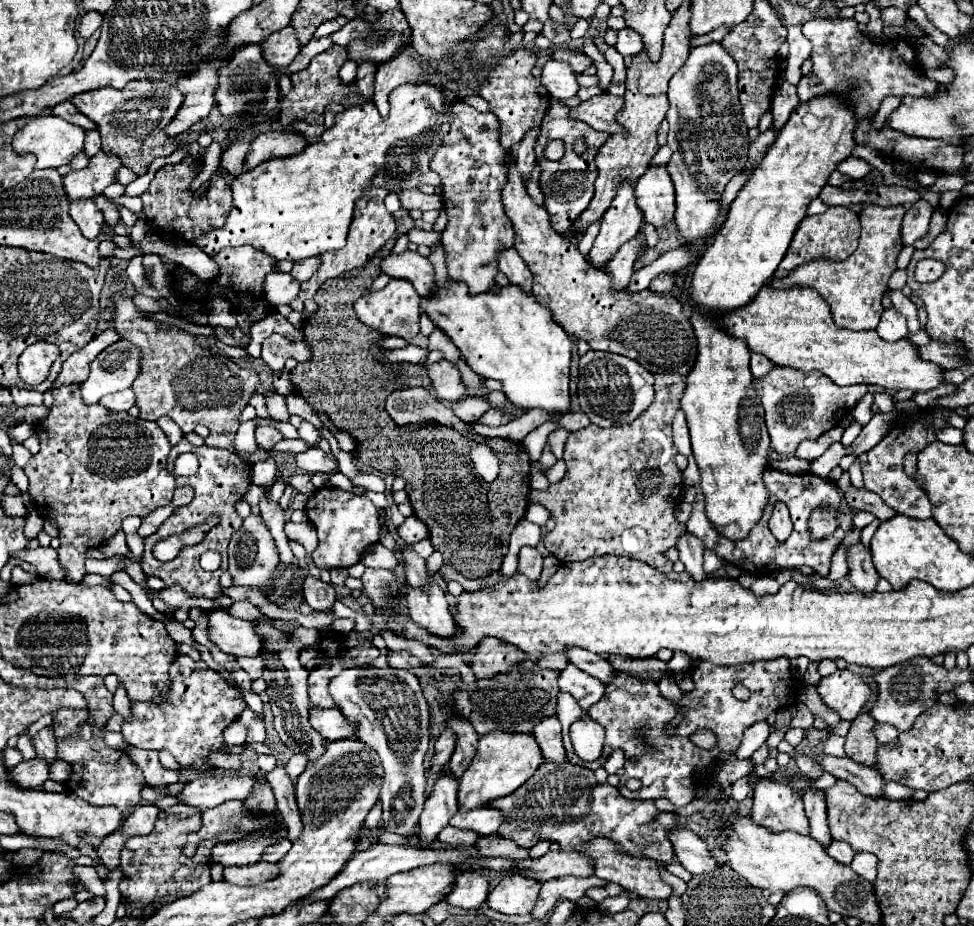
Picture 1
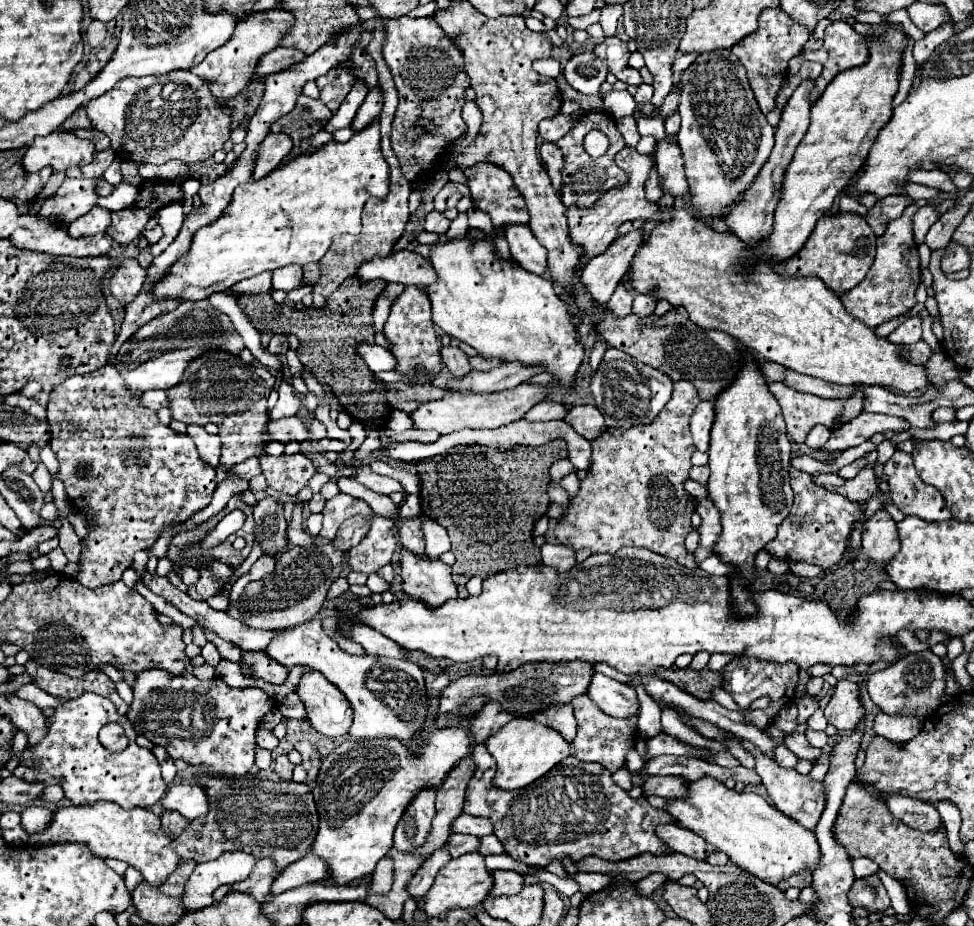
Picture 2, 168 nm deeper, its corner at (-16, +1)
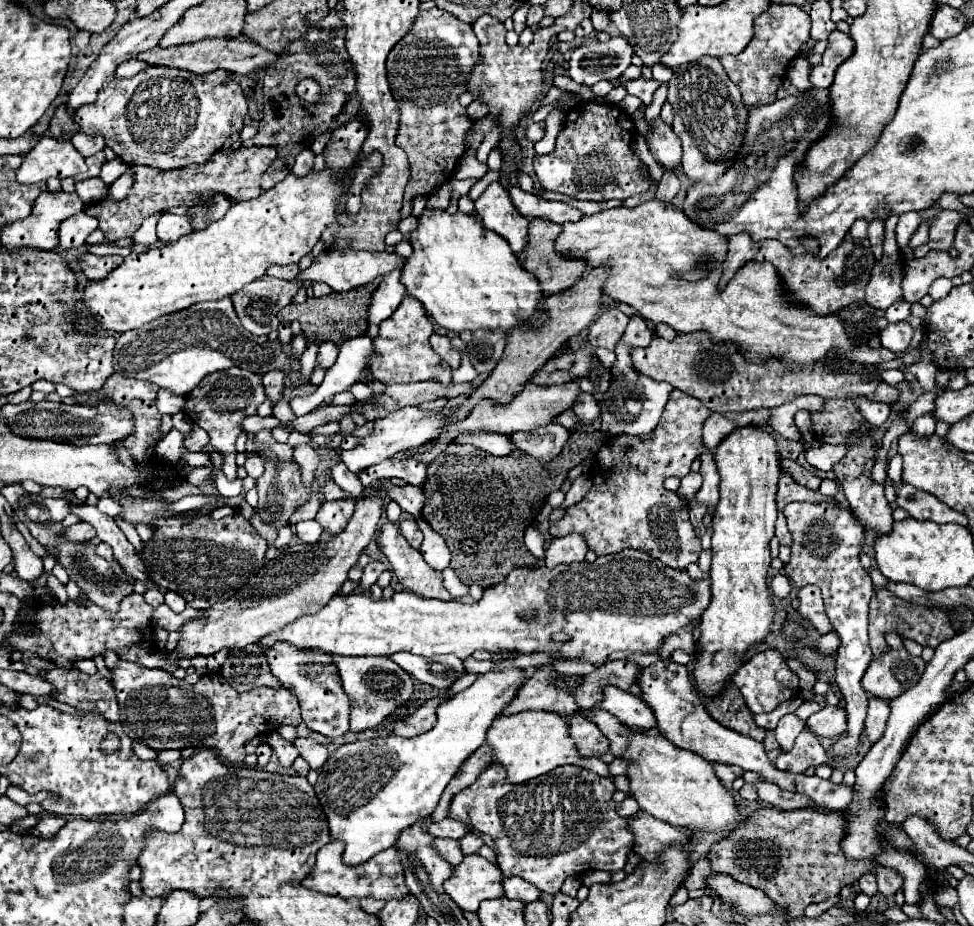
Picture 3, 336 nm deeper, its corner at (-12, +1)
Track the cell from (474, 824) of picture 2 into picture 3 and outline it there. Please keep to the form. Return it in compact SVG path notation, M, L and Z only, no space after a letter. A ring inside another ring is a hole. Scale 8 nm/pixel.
M444 818L440 822L430 822L426 826L426 832L434 838L454 838L454 840L460 840L468 828L462 824L462 822L456 822L452 818Z

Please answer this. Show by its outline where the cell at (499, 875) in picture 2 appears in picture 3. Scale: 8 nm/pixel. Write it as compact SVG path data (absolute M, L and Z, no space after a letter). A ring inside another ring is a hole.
M506 878L504 880L504 894L510 900L520 900L524 904L536 902L542 898L542 890L538 890L534 884L530 884L522 878Z

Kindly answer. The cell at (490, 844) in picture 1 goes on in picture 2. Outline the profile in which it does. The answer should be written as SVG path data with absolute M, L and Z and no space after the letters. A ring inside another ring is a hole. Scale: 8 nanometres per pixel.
M490 834L490 836L484 836L484 838L480 838L480 854L506 854L506 850L504 850L504 844L502 842L498 842L498 838L494 836L494 834Z

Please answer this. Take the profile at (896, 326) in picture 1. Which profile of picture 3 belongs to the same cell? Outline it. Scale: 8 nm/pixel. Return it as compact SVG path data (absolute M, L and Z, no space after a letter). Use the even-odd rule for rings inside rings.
M896 322L896 324L888 324L882 332L880 332L880 342L882 348L888 348L892 352L904 352L910 346L912 340L912 326L908 322Z

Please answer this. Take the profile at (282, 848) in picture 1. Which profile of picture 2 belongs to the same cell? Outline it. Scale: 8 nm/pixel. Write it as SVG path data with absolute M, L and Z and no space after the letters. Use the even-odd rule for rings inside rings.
M264 858L256 864L254 872L232 886L232 890L240 890L240 892L252 892L252 896L256 896L256 900L264 902L270 894L270 884L274 880L274 870L276 870L276 864L270 860L270 858Z

